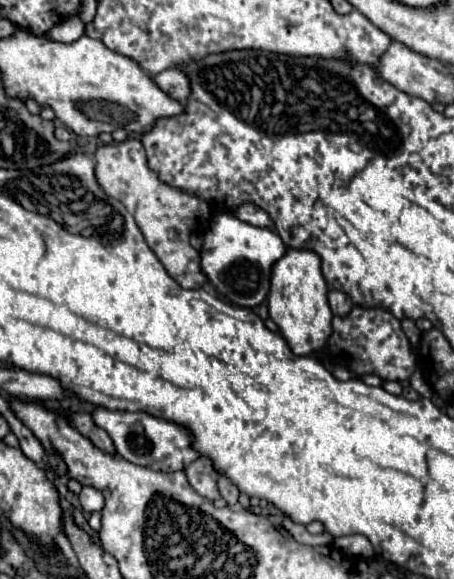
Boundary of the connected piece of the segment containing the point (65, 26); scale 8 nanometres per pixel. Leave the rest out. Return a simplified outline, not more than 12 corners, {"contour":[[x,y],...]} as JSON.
{"contour":[[70,17],[52,27],[48,39],[74,43],[84,35],[80,17]]}

